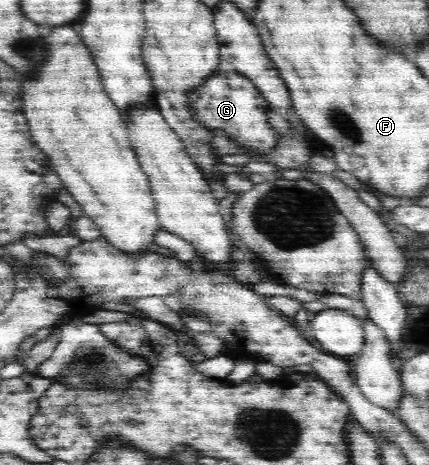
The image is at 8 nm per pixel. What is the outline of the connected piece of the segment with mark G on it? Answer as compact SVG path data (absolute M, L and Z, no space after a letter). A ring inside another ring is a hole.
M217 71L210 80L193 93L191 106L197 113L199 122L211 126L215 136L236 137L238 143L244 143L246 147L262 153L264 160L266 160L265 155L270 153L281 137L267 121L267 115L271 109L269 103L263 99L262 93L257 90L255 84L242 73Z

